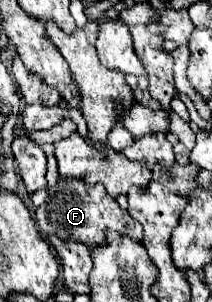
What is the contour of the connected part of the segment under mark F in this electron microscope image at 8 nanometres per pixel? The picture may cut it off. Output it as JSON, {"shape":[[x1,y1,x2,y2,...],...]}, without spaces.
{"shape":[[59,178,57,186,47,188,49,198,35,210,35,222,43,236,57,234,59,238,73,238,85,242,89,250,105,244,105,232,117,230,129,238,143,240,143,228,127,210,121,210,117,200,107,194,103,184,89,186,79,178]]}

